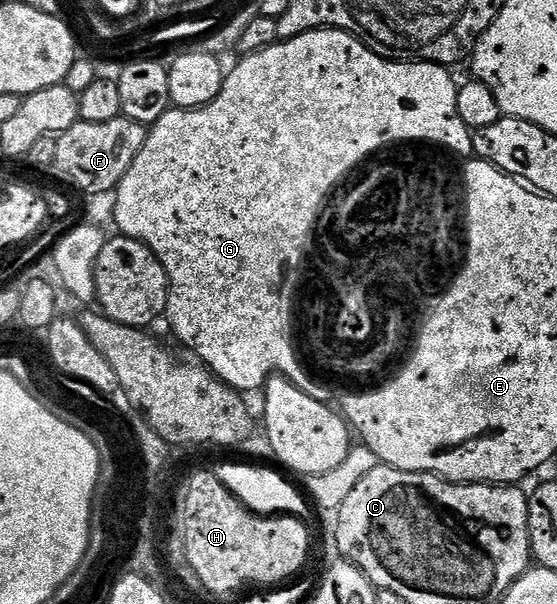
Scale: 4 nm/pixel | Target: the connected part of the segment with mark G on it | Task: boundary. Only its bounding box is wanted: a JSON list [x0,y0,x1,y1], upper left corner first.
[114,28,473,394]

